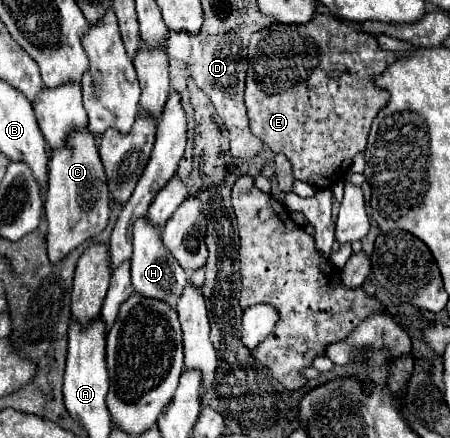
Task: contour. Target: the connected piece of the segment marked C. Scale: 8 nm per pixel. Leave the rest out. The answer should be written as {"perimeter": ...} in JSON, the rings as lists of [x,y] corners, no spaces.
{"perimeter":[[[90,130],[74,132],[66,148],[54,150],[48,162],[48,190],[46,190],[46,222],[48,222],[48,258],[60,264],[74,248],[96,238],[110,218],[110,192],[94,134]]]}

